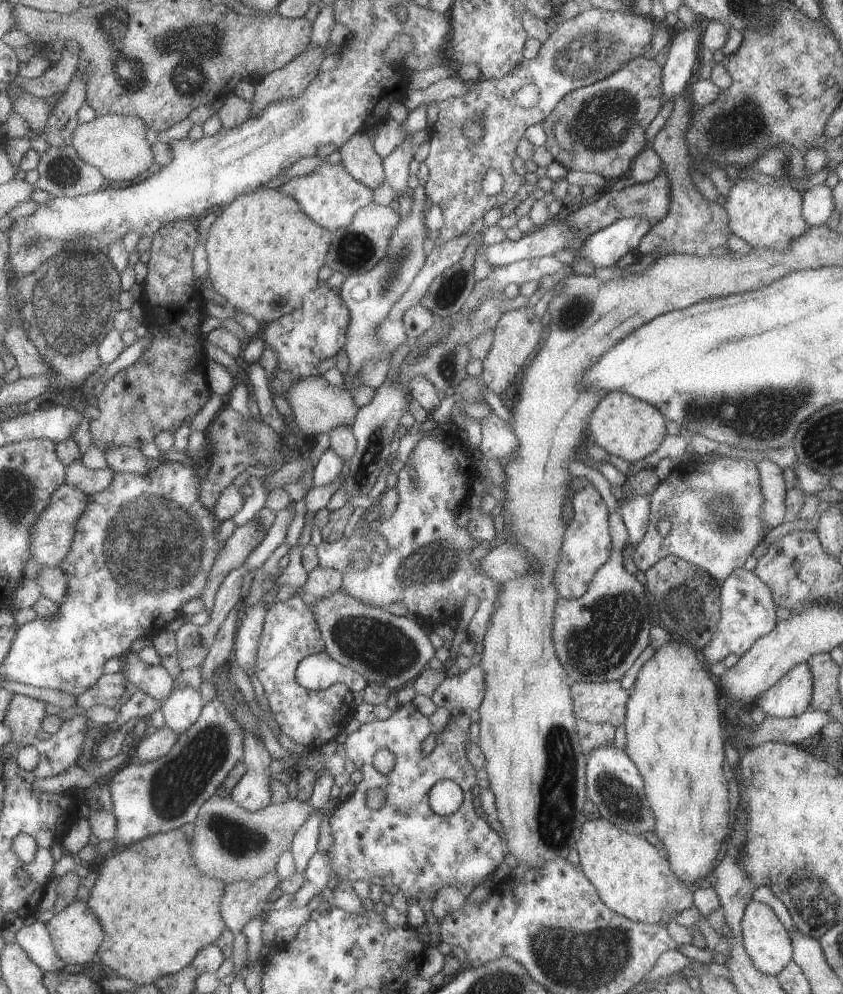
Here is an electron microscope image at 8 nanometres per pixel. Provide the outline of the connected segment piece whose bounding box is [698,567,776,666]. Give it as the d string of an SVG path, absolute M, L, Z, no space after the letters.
M743 567L732 570L731 574L720 583L720 617L710 641L698 651L701 660L708 666L721 661L728 654L740 657L751 648L753 642L769 634L776 625L775 608L776 604L769 588L755 574Z

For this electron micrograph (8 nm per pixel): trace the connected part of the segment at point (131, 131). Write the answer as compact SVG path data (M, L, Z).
M111 113L97 116L90 123L81 123L74 132L72 144L85 162L101 170L107 182L131 182L156 162L153 144L147 140L147 129L142 118Z

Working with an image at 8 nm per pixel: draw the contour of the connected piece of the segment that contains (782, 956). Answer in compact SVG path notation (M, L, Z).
M753 900L745 907L740 925L742 945L753 966L762 973L775 977L792 960L792 944L785 927L779 922L769 905Z

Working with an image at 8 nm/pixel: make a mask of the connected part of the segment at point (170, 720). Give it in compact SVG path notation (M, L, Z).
M175 686L175 692L161 708L165 724L179 737L184 735L199 720L206 703L201 692L193 686Z

